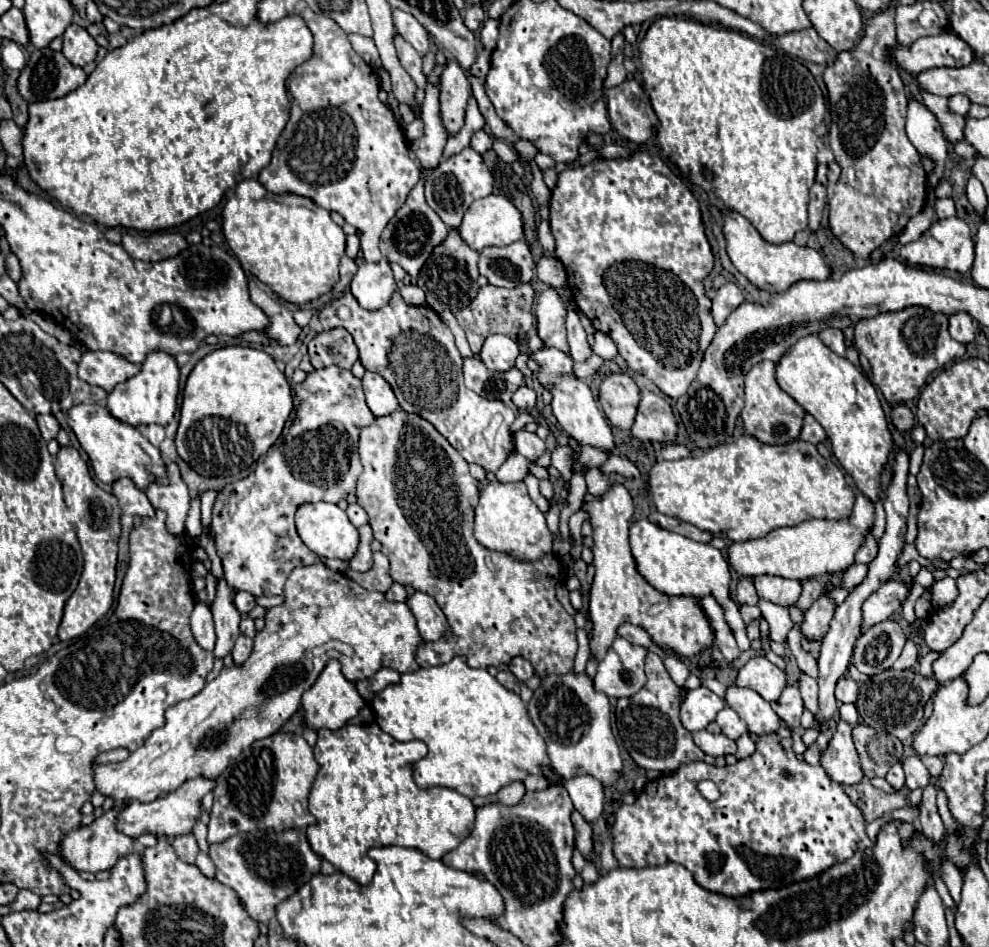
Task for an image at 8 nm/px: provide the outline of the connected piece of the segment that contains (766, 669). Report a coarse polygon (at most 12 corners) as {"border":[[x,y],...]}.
{"border":[[752,657],[736,679],[762,699],[776,701],[786,675],[766,657]]}

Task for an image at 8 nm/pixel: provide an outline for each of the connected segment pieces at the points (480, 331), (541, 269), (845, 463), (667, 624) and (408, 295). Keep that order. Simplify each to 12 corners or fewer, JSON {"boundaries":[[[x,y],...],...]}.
{"boundaries":[[[530,285],[480,287],[456,313],[472,353],[502,333],[522,343],[534,323]],[[540,257],[536,275],[554,289],[568,289],[564,265]],[[818,335],[776,363],[870,501],[892,435],[874,385]],[[620,483],[586,493],[594,539],[592,657],[622,623],[694,657],[712,647],[696,597],[652,587],[628,545],[634,503]],[[418,285],[402,287],[400,295],[410,305],[424,305],[424,291]]]}

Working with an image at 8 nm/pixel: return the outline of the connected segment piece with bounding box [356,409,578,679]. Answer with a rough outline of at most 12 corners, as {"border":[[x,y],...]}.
{"border":[[420,415],[360,431],[390,575],[448,619],[420,667],[572,671],[564,565],[480,545],[480,483]]}

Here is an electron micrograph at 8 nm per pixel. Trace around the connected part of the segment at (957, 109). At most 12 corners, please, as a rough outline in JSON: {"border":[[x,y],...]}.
{"border":[[966,95],[948,97],[948,111],[966,115],[970,99]]}

